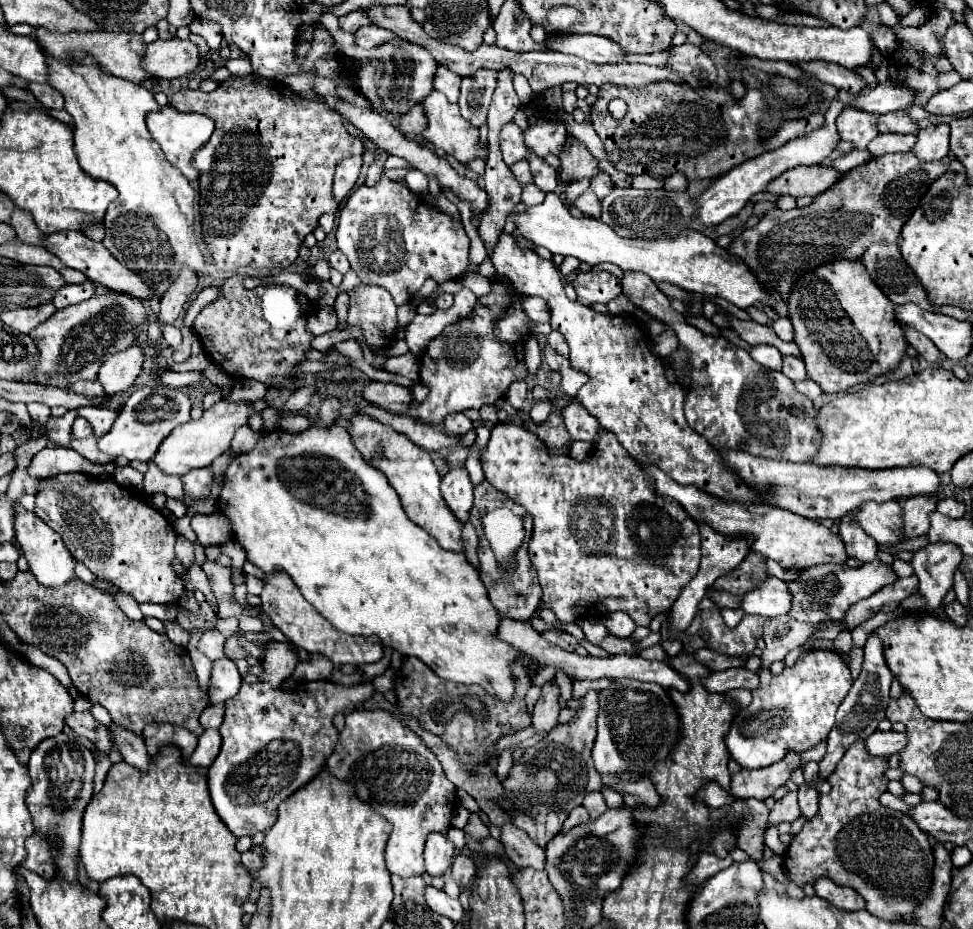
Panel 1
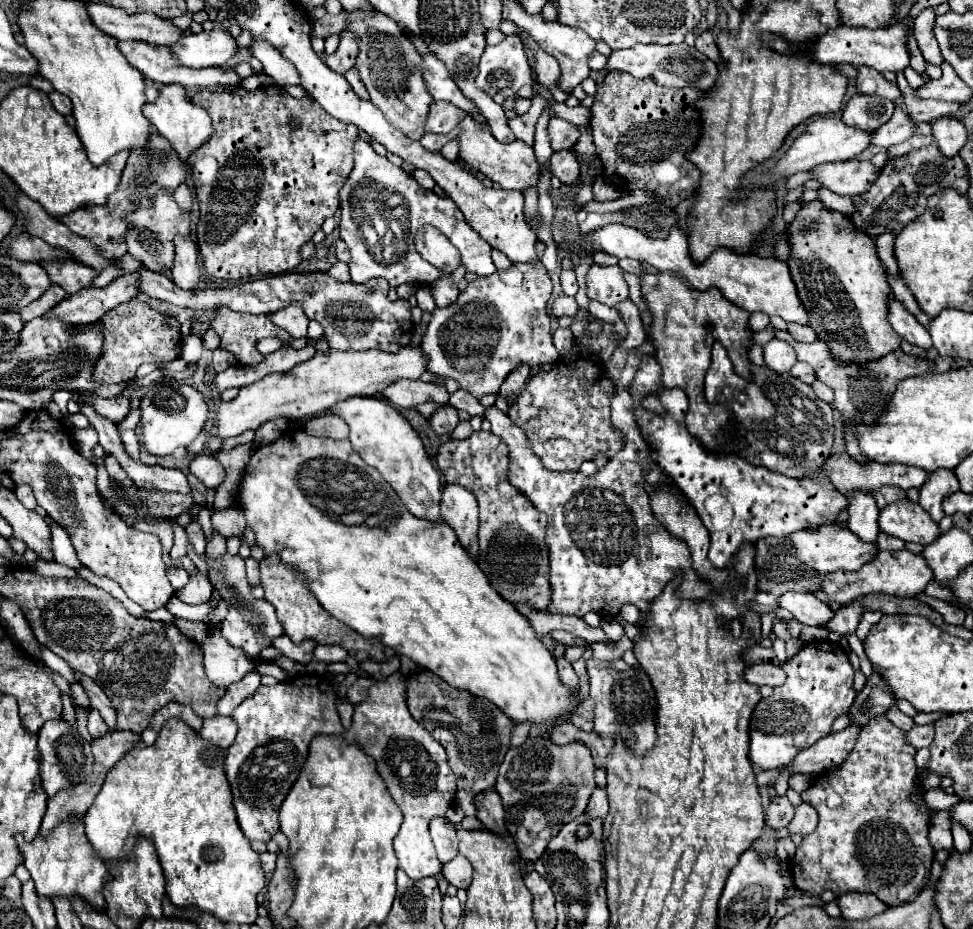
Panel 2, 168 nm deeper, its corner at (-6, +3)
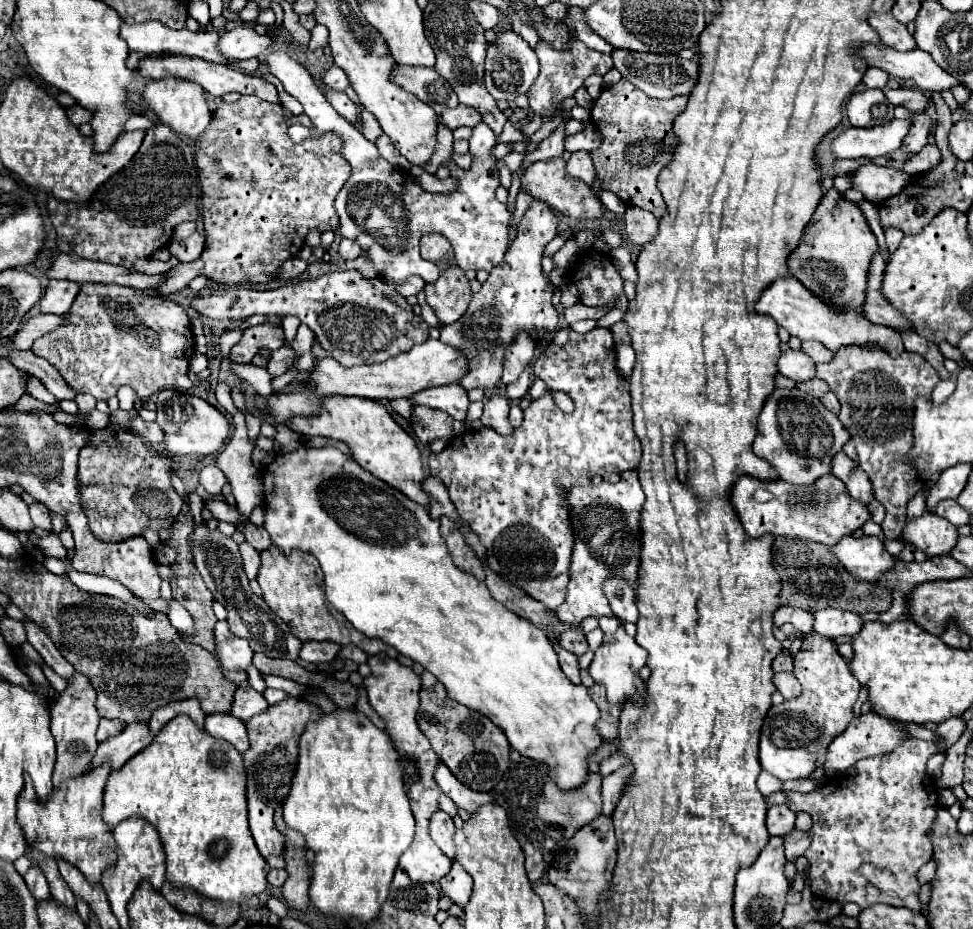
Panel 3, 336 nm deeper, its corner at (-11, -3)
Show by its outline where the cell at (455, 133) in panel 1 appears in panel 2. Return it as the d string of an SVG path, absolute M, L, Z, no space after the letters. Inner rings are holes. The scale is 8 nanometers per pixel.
M470 114L458 122L458 130L460 134L456 136L456 142L460 144L460 160L464 164L470 164L472 168L488 176L492 182L498 182L502 188L508 188L508 190L524 190L524 188L536 186L540 166L536 162L534 150L526 146L522 140L502 144L492 136L492 132L484 124L476 122Z

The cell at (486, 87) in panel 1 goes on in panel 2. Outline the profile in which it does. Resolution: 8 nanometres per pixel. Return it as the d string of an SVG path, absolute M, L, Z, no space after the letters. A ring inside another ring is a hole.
M506 36L498 46L488 46L478 66L476 86L486 94L518 92L520 86L532 84L530 66L518 36Z

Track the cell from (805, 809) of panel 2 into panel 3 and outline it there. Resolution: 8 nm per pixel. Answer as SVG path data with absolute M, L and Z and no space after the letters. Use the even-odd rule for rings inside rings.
M793 830L785 840L785 858L789 862L795 862L799 856L803 856L803 852L809 848L809 838L805 832Z

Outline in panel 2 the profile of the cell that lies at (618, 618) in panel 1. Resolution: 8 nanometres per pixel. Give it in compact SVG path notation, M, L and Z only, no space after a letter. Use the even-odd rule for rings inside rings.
M624 604L624 608L620 610L620 616L622 616L626 622L630 622L630 624L640 626L640 610L638 610L636 606L632 606L632 604Z

